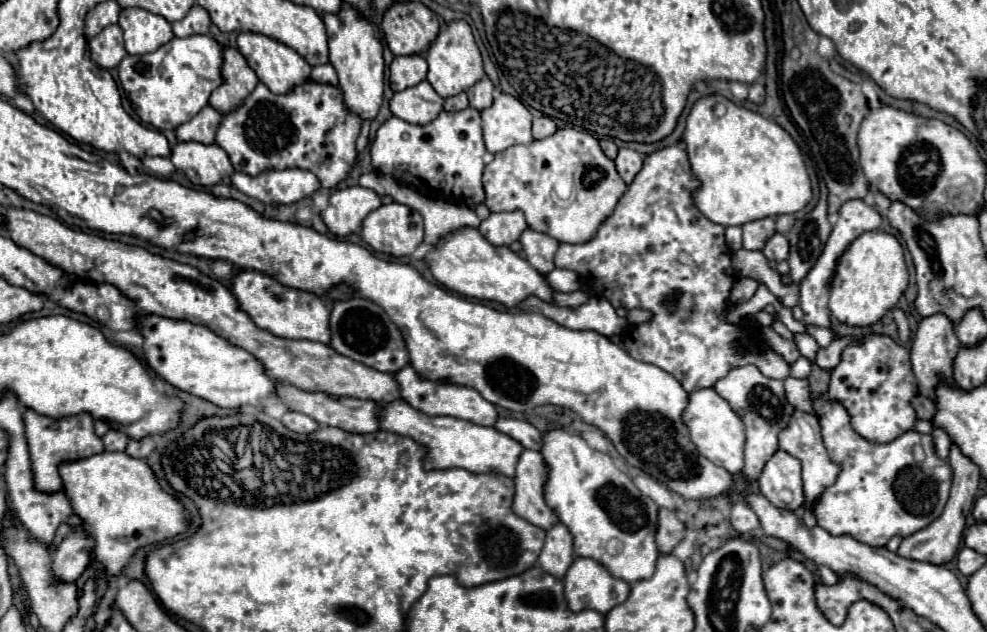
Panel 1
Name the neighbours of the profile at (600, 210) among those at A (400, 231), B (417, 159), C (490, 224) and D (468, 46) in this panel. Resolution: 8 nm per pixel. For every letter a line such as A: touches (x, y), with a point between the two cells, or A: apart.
A: apart
B: touches (482, 176)
C: touches (511, 211)
D: apart

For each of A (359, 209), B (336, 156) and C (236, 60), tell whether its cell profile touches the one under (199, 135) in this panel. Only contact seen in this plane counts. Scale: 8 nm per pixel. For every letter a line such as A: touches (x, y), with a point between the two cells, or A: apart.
A: apart
B: touches (216, 128)
C: touches (214, 108)

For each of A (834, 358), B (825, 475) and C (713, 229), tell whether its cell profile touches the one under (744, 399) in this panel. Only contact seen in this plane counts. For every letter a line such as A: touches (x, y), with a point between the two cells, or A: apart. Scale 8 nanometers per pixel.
A: apart
B: touches (783, 428)
C: touches (746, 364)

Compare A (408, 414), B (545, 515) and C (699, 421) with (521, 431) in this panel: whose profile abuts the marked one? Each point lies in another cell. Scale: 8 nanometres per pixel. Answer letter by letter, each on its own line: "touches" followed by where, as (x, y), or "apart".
A: touches (509, 436)
B: touches (532, 449)
C: apart

